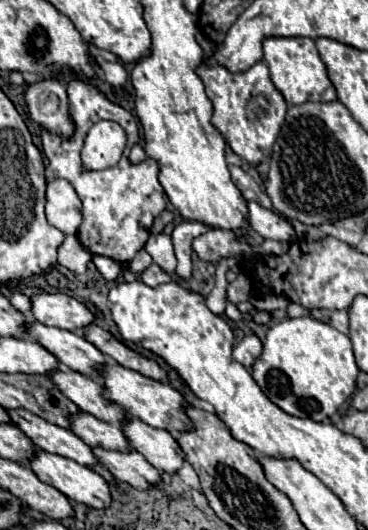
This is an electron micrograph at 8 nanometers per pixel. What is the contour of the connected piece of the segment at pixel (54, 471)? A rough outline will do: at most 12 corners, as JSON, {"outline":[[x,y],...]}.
{"outline":[[37,452],[29,466],[73,502],[111,506],[109,484],[87,466]]}

